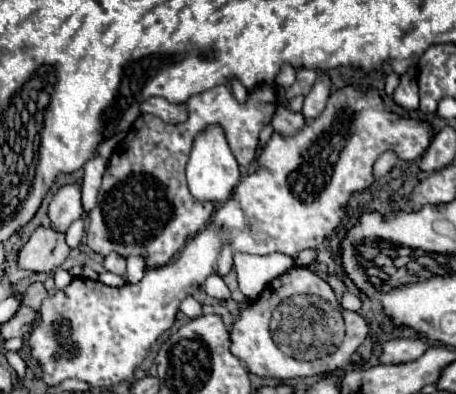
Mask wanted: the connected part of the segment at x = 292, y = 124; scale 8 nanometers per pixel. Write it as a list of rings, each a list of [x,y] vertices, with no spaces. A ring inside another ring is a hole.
[[[280,106],[272,118],[272,126],[280,134],[294,134],[294,130],[300,130],[302,124],[304,124],[302,112],[290,112],[290,110],[284,110]]]

